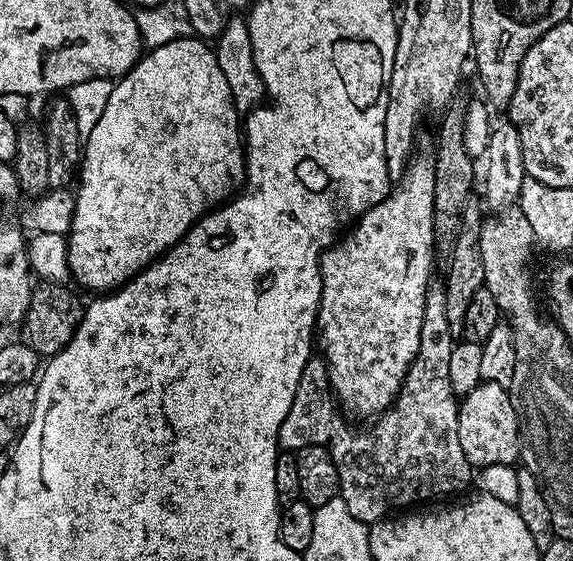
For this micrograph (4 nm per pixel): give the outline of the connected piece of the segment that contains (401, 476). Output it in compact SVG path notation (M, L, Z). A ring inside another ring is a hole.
M430 291L425 295L425 322L421 328L417 358L409 364L405 382L392 405L374 420L377 422L370 429L361 430L352 429L345 422L346 414L339 408L333 388L329 386L329 368L324 360L317 355L310 356L303 367L303 375L299 375L299 387L295 391L295 399L291 399L291 411L287 411L287 419L283 419L283 427L279 427L277 432L278 446L285 451L299 450L308 445L318 445L327 450L337 464L341 484L339 496L343 503L347 503L347 511L366 523L388 518L392 509L405 511L420 506L417 505L420 501L445 499L448 493L467 488L469 480L472 477L474 480L475 469L469 464L467 455L463 455L463 446L459 443L459 403L451 387L451 375L447 375L454 344L451 327L447 327L445 294Z

